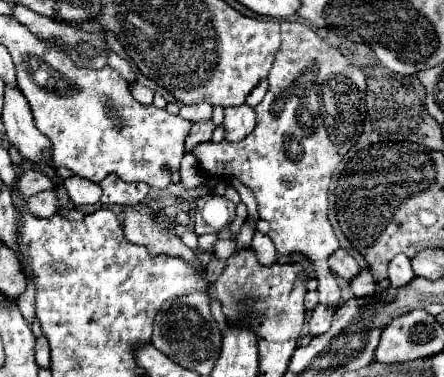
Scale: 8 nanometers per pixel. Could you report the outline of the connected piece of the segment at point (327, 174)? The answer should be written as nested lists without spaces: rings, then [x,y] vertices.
[[[284,21],[280,25],[280,35],[282,43],[268,73],[268,93],[262,103],[256,105],[256,129],[238,143],[206,141],[200,143],[192,153],[208,177],[236,177],[254,193],[260,219],[270,223],[268,237],[276,245],[278,253],[306,255],[306,259],[314,267],[320,303],[338,305],[340,289],[334,273],[328,267],[328,257],[338,249],[338,239],[328,221],[328,185],[336,165],[362,133],[362,123],[366,117],[366,77],[362,69],[352,65],[338,49],[318,37],[310,25]]]

